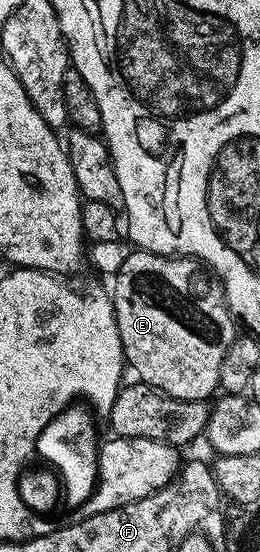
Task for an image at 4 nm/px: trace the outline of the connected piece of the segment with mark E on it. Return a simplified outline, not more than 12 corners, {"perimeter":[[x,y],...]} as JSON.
{"perimeter":[[134,250],[112,276],[141,383],[209,401],[236,339],[222,281]]}

